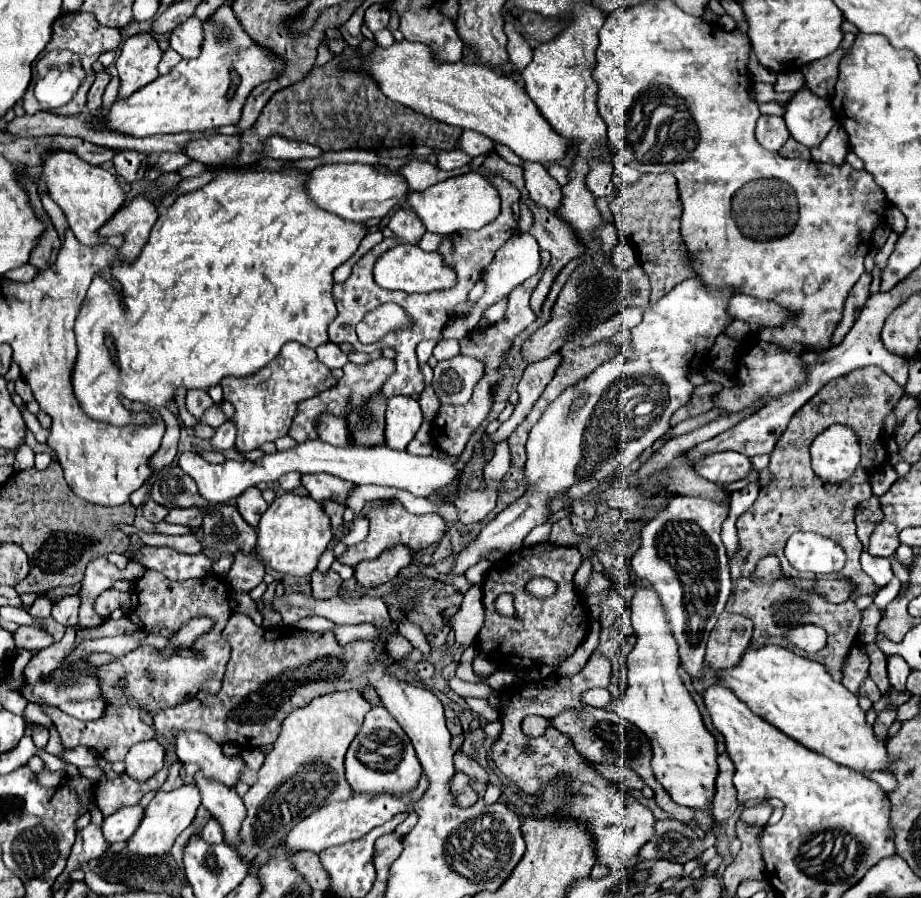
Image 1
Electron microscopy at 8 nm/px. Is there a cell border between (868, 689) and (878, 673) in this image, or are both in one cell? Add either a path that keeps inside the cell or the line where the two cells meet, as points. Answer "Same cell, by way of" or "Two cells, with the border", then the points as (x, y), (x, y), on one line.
Two cells, with the border (868, 676), (871, 679), (873, 679), (873, 681), (876, 683), (876, 686), (879, 688), (879, 691), (882, 694)

